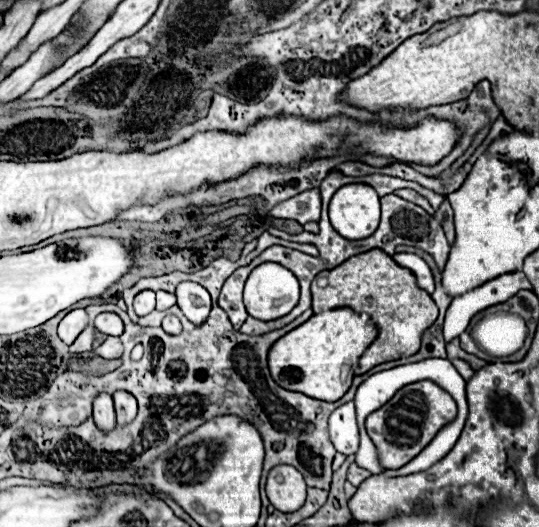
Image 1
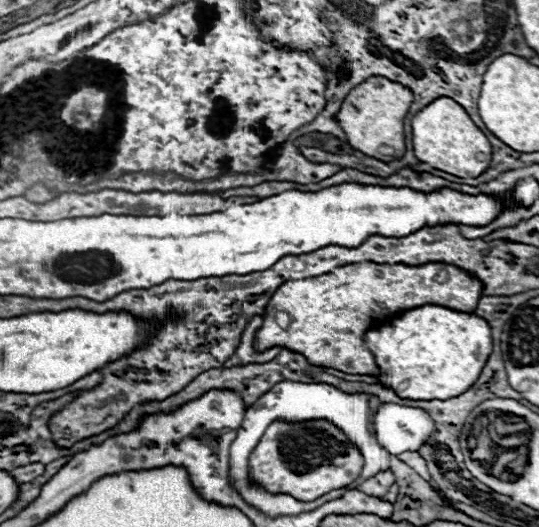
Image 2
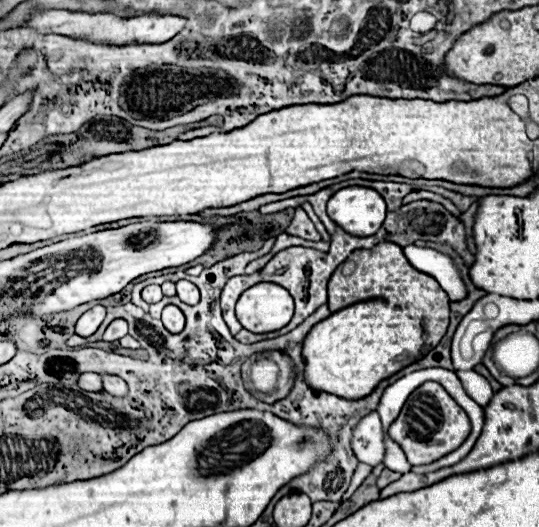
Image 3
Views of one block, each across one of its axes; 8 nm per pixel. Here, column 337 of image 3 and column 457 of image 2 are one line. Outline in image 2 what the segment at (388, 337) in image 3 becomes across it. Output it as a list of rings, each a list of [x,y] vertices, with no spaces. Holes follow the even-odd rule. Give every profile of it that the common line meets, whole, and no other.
[[[428,304],[368,330],[366,346],[374,352],[380,370],[374,378],[382,386],[410,400],[448,400],[476,382],[492,352],[492,334],[484,318]]]

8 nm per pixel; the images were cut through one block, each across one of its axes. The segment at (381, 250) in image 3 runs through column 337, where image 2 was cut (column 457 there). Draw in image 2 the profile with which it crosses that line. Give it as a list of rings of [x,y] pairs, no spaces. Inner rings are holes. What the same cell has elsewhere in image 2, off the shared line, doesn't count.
[[[362,262],[362,264],[350,264],[350,266],[342,266],[334,272],[328,274],[320,274],[308,280],[298,280],[298,282],[284,282],[270,298],[268,306],[264,308],[262,314],[262,326],[256,330],[254,334],[254,350],[256,352],[266,352],[268,348],[280,346],[286,350],[296,350],[296,354],[304,354],[308,358],[308,362],[316,362],[316,366],[324,366],[324,368],[334,368],[334,370],[342,370],[348,374],[378,374],[378,366],[374,362],[372,352],[364,346],[364,332],[374,326],[384,322],[386,318],[394,316],[396,312],[404,312],[404,310],[412,310],[424,304],[434,304],[434,306],[444,306],[450,310],[458,310],[458,312],[470,312],[476,308],[476,302],[480,298],[480,290],[482,284],[470,276],[466,276],[464,272],[460,272],[454,266],[448,264],[440,264],[440,262],[430,262],[424,266],[390,266],[390,264],[376,264],[376,262]],[[438,272],[446,272],[448,280],[446,282],[434,282],[432,276],[436,276]],[[282,310],[286,312],[292,322],[288,324],[288,328],[280,328],[278,322],[274,320],[274,312]]]

